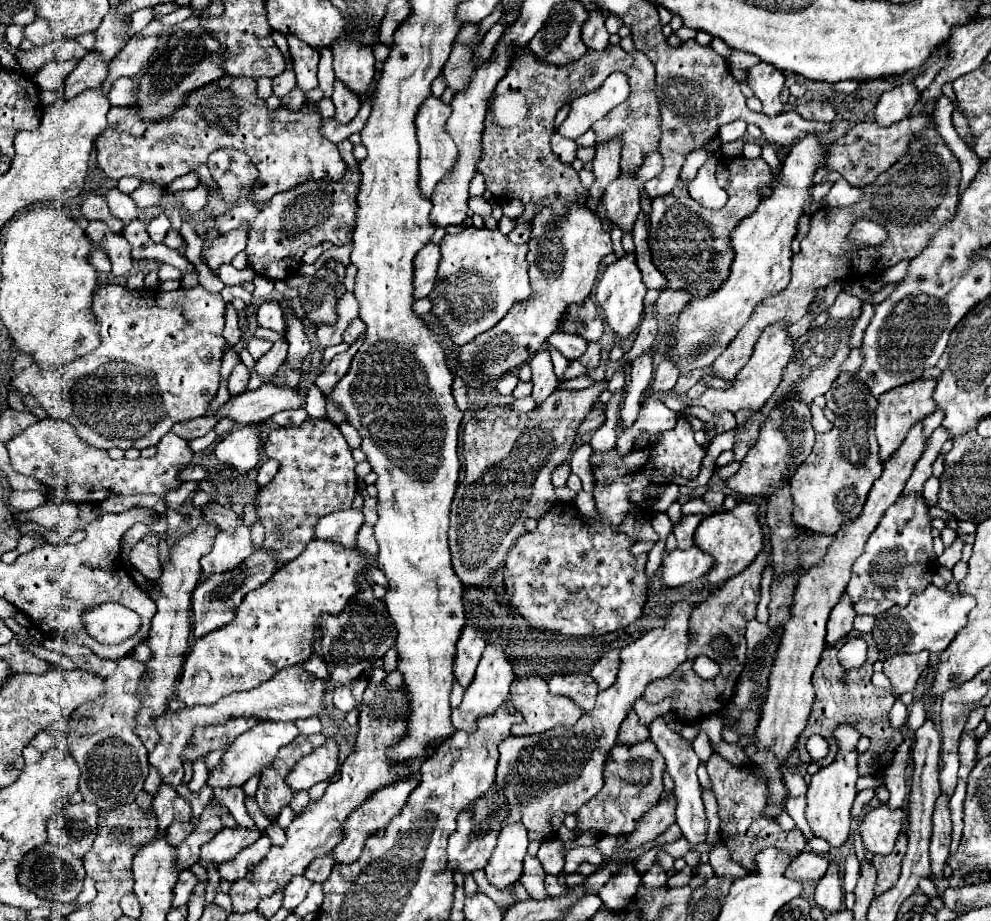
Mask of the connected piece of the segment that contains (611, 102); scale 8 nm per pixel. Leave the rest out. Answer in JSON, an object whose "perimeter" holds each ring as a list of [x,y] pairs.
{"perimeter":[[[611,74],[597,92],[585,94],[571,102],[571,112],[565,122],[557,128],[557,132],[565,138],[579,138],[585,134],[593,122],[603,118],[611,108],[621,104],[629,94],[629,84],[625,74]]]}

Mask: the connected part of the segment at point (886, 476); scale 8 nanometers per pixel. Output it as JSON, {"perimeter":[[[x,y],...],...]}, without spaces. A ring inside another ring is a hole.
{"perimeter":[[[917,422],[909,430],[909,434],[903,440],[903,444],[899,446],[899,450],[893,452],[891,458],[885,462],[885,470],[883,470],[881,478],[873,484],[873,490],[867,496],[861,516],[857,516],[853,522],[841,526],[841,530],[835,534],[833,544],[829,546],[827,556],[821,560],[821,564],[817,564],[817,568],[811,568],[811,572],[807,572],[795,588],[791,618],[783,626],[785,628],[783,640],[777,650],[777,662],[773,664],[773,672],[769,678],[769,696],[765,700],[765,708],[761,710],[763,714],[761,714],[761,720],[757,726],[759,756],[755,754],[751,758],[751,762],[761,768],[761,772],[757,772],[757,776],[765,776],[765,780],[769,780],[769,790],[773,792],[773,804],[769,804],[769,812],[773,812],[775,816],[781,814],[781,810],[783,810],[781,804],[787,796],[787,790],[781,782],[781,766],[785,764],[785,758],[789,756],[789,752],[795,748],[795,742],[801,736],[801,732],[805,730],[805,724],[807,724],[807,718],[811,712],[811,704],[813,704],[813,696],[815,696],[811,676],[813,676],[813,670],[825,648],[825,624],[827,624],[829,612],[839,602],[841,594],[845,592],[845,586],[851,578],[851,568],[853,568],[857,556],[863,554],[869,534],[877,528],[885,510],[899,500],[899,494],[903,492],[905,482],[909,480],[923,450],[925,450],[923,424]]]}

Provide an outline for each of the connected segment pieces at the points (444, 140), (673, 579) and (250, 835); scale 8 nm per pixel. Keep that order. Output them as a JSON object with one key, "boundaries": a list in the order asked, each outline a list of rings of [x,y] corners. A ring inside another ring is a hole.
{"boundaries":[[[[431,96],[421,104],[417,118],[415,118],[417,140],[419,140],[419,182],[417,186],[425,198],[431,198],[435,194],[437,184],[443,182],[457,164],[457,146],[445,128],[445,120],[449,118],[449,114],[451,114],[451,108],[443,104],[439,98]]],[[[693,546],[689,550],[673,550],[663,554],[661,576],[667,586],[683,586],[705,576],[715,566],[715,558],[701,548]]],[[[241,826],[223,828],[221,832],[217,832],[217,836],[211,842],[201,846],[199,864],[203,868],[209,868],[209,866],[219,866],[223,862],[229,862],[243,848],[253,844],[259,836],[261,836],[261,830],[257,826],[253,826],[253,828],[241,828]]]]}

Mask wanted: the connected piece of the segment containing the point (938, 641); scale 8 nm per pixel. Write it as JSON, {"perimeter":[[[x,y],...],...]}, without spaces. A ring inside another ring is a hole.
{"perimeter":[[[929,584],[921,594],[915,594],[907,606],[893,606],[887,612],[875,616],[873,638],[879,646],[881,660],[901,652],[941,652],[949,646],[953,636],[965,624],[967,612],[975,606],[971,594],[965,592],[949,592],[947,588],[937,588]]]}

